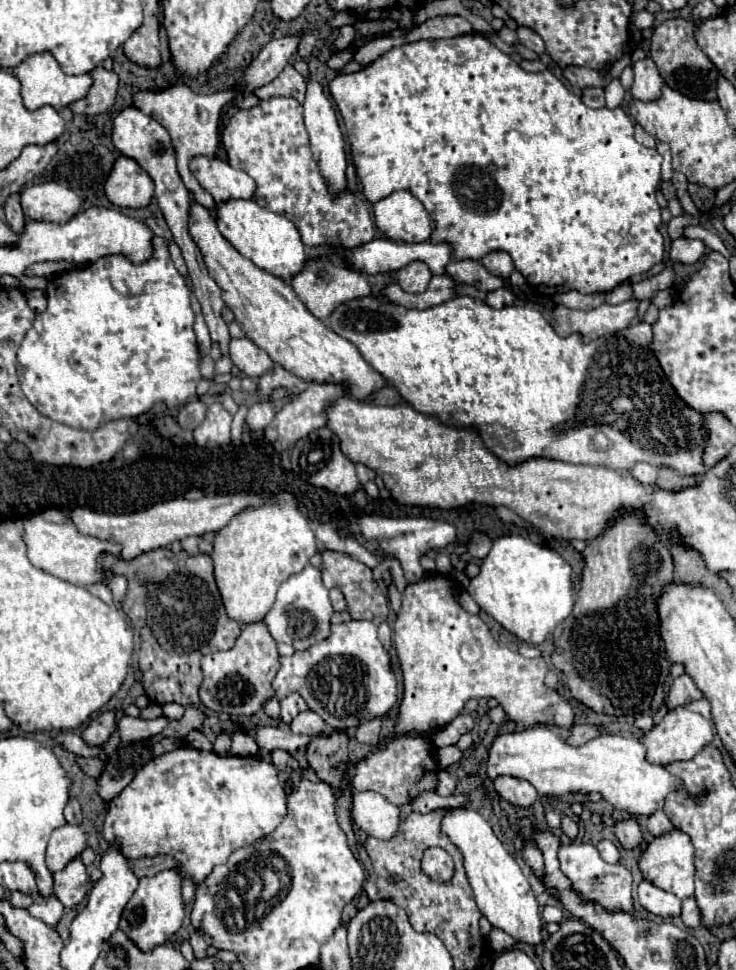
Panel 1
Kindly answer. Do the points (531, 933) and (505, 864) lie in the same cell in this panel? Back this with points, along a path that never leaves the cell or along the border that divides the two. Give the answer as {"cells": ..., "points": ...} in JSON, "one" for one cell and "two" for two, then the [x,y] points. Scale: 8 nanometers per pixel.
{"cells":"one","points":[[528,931],[518,905]]}

